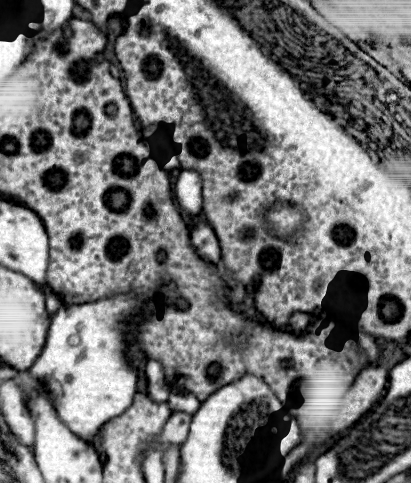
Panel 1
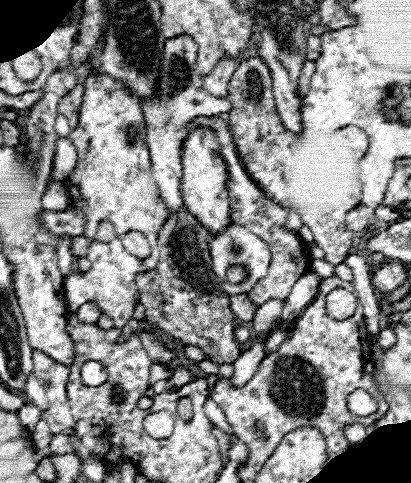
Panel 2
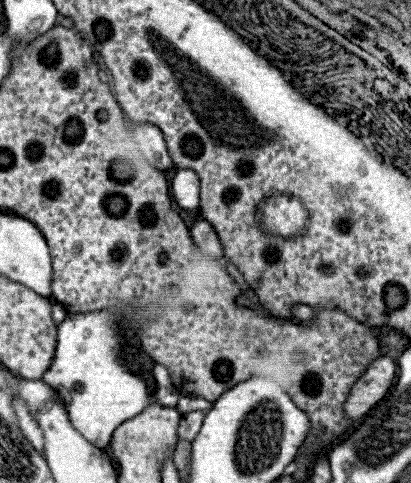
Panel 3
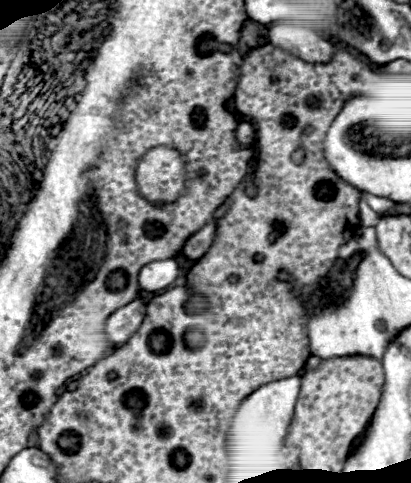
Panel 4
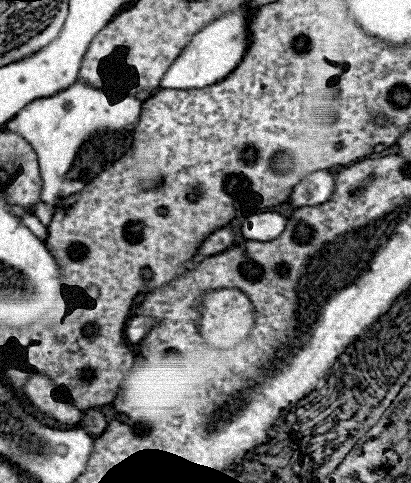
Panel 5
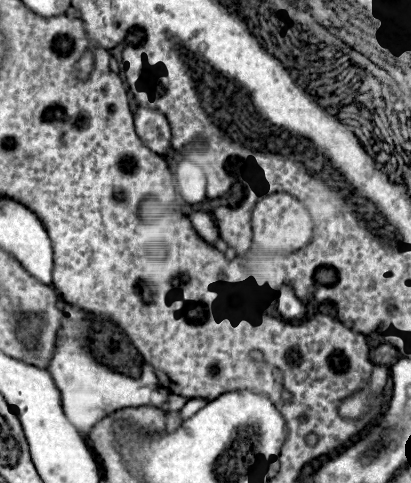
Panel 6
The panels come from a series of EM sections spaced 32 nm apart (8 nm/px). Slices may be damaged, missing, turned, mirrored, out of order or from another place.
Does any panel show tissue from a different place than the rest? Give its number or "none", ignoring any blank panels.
2

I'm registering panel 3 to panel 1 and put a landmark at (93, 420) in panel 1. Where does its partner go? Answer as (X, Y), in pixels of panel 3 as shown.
(105, 427)

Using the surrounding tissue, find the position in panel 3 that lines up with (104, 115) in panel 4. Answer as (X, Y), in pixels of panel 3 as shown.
(355, 178)

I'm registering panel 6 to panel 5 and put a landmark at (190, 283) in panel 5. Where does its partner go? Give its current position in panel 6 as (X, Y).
(247, 257)

